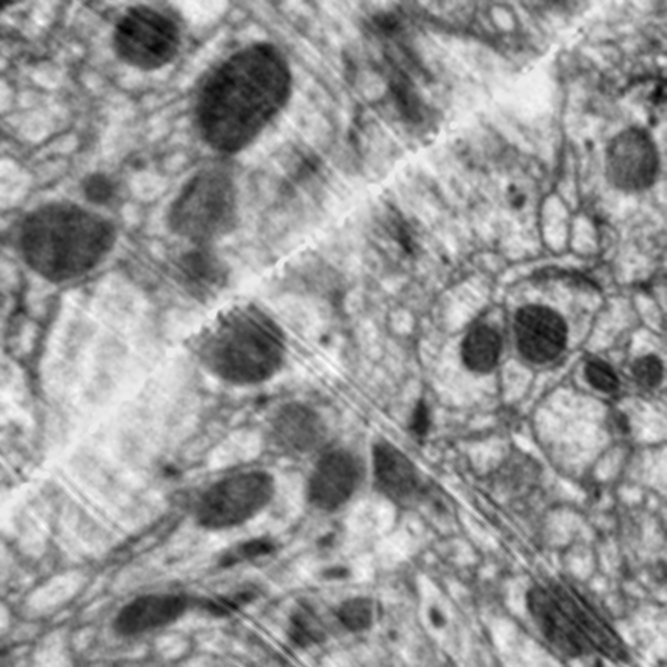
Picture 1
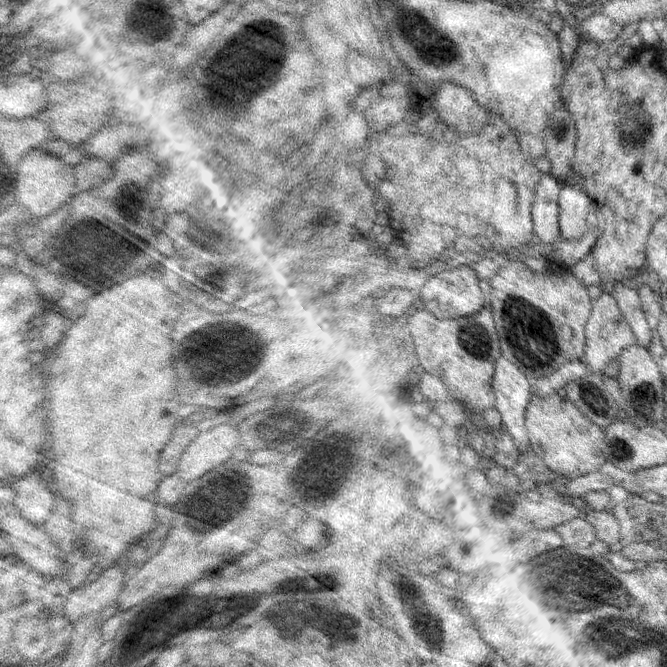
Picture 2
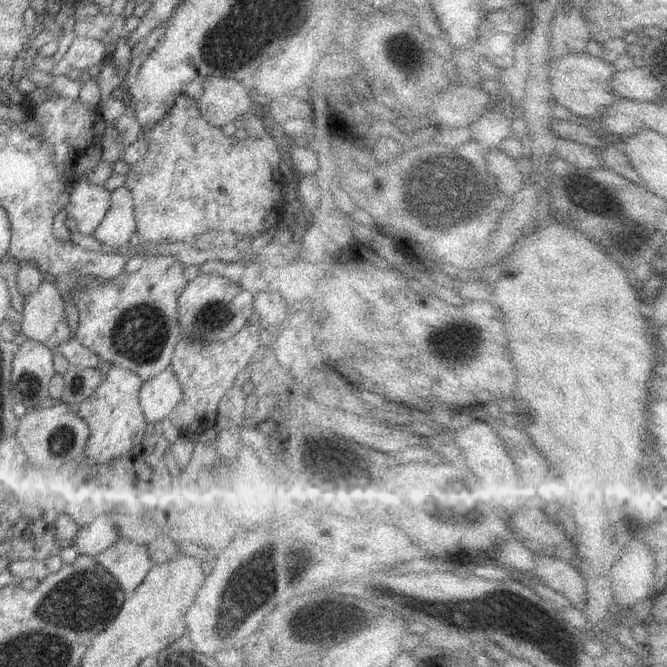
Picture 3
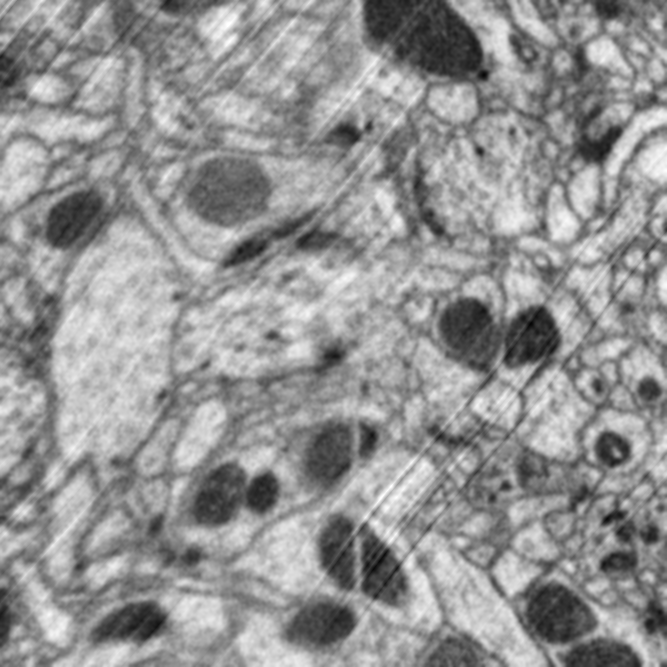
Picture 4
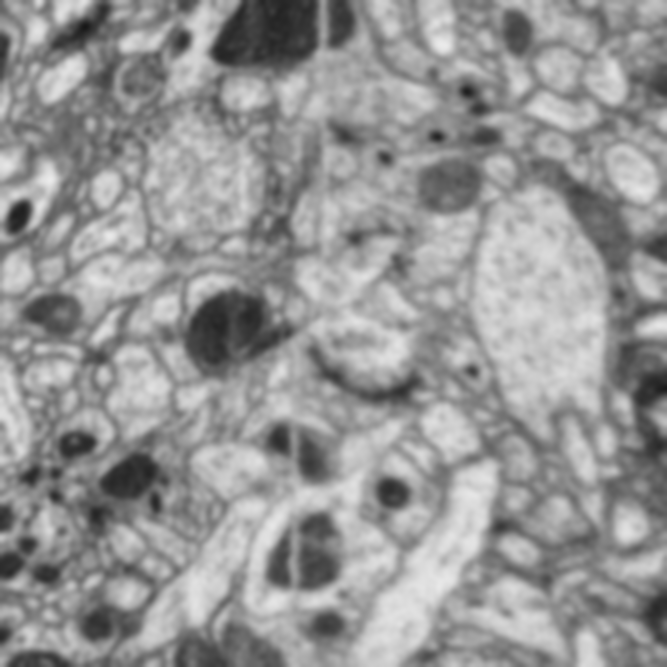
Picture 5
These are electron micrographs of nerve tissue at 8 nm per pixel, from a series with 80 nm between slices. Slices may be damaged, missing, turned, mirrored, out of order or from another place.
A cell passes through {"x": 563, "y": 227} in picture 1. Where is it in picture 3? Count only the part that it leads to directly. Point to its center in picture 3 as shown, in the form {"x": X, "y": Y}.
{"x": 114, "y": 230}

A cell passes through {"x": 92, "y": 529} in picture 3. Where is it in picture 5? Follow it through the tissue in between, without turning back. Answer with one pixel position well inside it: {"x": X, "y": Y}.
{"x": 125, "y": 545}

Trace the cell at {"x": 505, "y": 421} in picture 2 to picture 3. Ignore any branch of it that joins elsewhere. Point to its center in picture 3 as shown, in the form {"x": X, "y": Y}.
{"x": 157, "y": 396}

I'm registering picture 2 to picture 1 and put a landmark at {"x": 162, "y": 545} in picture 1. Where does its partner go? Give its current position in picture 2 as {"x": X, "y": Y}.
{"x": 164, "y": 555}

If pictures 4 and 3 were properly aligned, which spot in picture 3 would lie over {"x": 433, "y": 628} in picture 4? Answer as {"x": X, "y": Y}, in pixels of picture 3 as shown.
{"x": 204, "y": 636}

